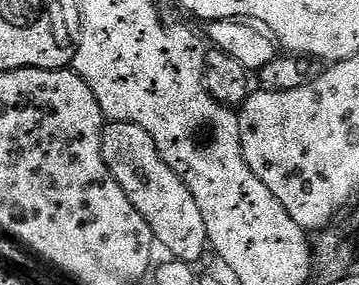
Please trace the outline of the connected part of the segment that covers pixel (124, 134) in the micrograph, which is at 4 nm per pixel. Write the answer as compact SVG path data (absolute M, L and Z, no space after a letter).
M108 122L103 128L101 153L117 185L125 189L125 197L129 197L137 213L145 217L155 235L155 243L163 246L172 260L198 264L198 259L209 251L205 217L201 217L201 209L197 209L197 201L193 193L189 193L185 181L181 181L161 157L153 137L132 123Z

